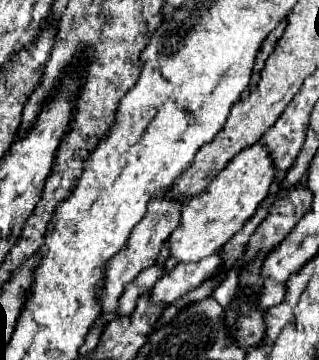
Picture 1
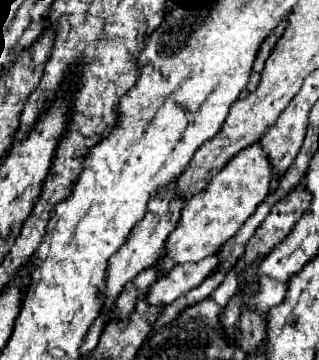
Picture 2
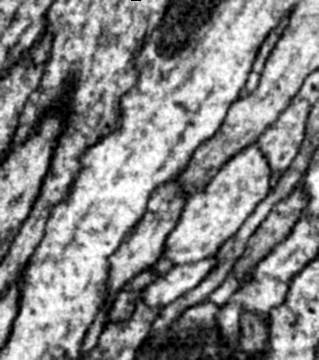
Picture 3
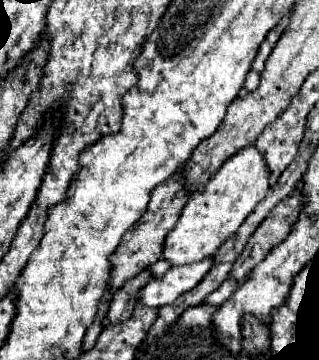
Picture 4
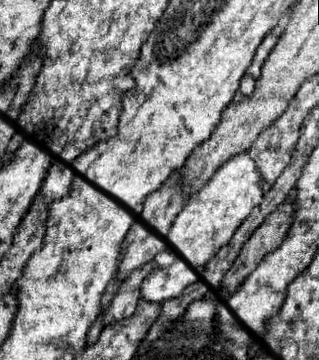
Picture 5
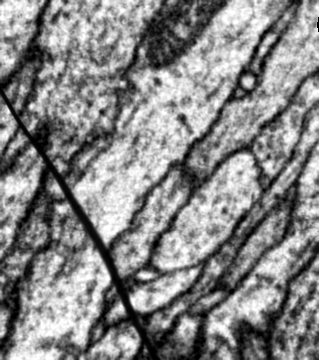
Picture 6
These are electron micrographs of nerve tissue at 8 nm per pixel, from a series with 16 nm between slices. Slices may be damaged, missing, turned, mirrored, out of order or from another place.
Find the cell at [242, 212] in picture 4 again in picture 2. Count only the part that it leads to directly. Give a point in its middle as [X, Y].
[210, 218]

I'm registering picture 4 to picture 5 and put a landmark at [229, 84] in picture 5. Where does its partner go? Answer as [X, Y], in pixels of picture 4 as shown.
[233, 79]

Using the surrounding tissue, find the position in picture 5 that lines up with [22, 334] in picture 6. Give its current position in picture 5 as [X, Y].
[21, 332]

